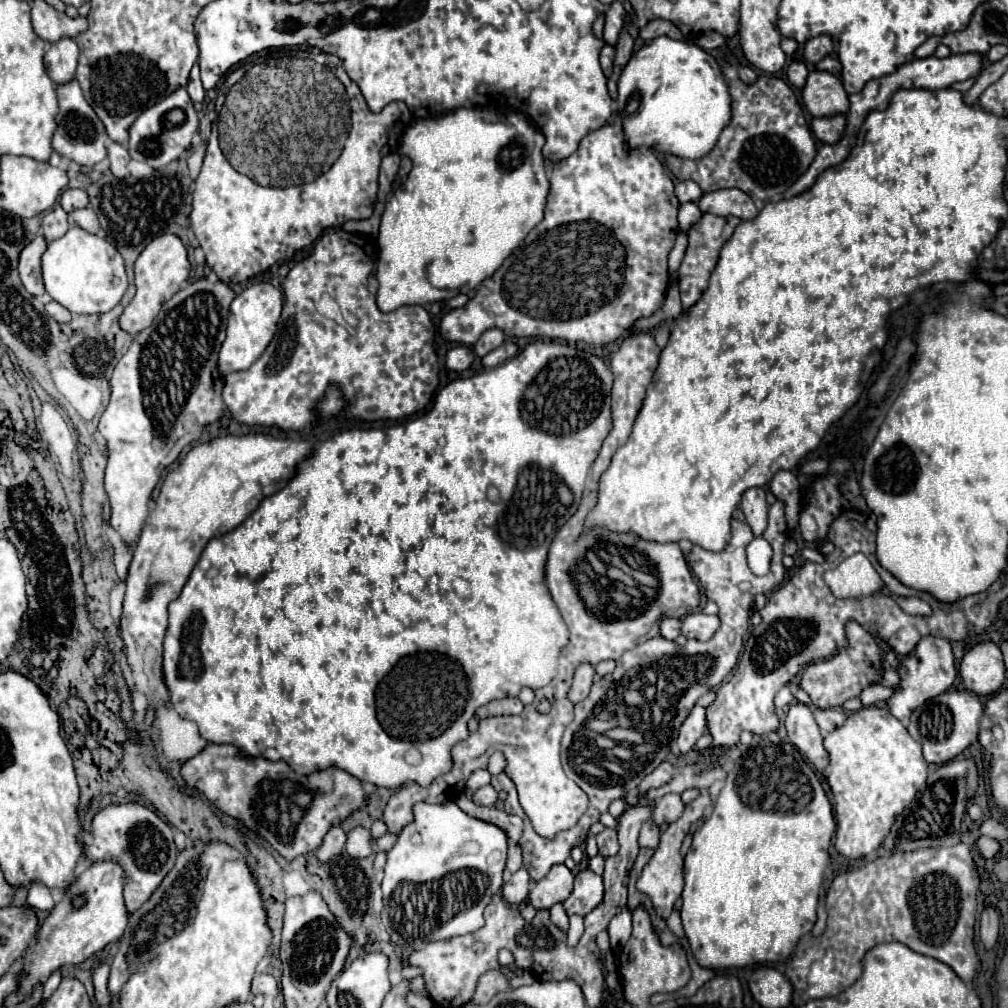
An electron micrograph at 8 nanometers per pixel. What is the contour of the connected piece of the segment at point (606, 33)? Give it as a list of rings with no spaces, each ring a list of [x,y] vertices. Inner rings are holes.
[[[619,1],[611,3],[609,5],[609,11],[605,13],[605,27],[603,27],[603,37],[605,37],[605,43],[609,45],[615,45],[617,43],[617,37],[619,37],[619,31],[623,27],[623,21],[625,21],[625,9]]]

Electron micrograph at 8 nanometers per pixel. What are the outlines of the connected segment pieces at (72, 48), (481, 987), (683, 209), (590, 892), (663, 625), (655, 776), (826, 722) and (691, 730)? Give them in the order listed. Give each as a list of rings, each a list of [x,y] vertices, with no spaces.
[[[63,37],[51,43],[45,51],[45,69],[53,83],[67,83],[73,79],[79,59],[79,47],[75,39]]]
[[[489,971],[489,973],[479,977],[471,1003],[479,1003],[479,1005],[489,1003],[495,993],[507,991],[507,989],[509,989],[509,981],[505,979],[505,975],[501,971]]]
[[[683,203],[681,207],[679,207],[679,229],[681,231],[689,231],[689,227],[693,225],[693,223],[697,223],[699,219],[701,219],[701,211],[699,211],[699,207],[697,207],[697,203]]]
[[[585,869],[575,875],[575,887],[573,893],[565,899],[567,913],[579,913],[587,915],[591,913],[599,903],[603,901],[603,879],[601,875]]]
[[[665,617],[665,619],[659,621],[659,631],[661,631],[661,635],[665,639],[673,641],[681,633],[681,621],[679,619],[673,619],[673,617]]]
[[[661,763],[653,773],[649,773],[649,775],[641,781],[639,789],[641,789],[641,791],[647,791],[647,789],[651,789],[651,787],[661,787],[661,785],[665,785],[671,777],[673,777],[673,765],[671,765],[671,763]]]
[[[831,707],[831,709],[813,709],[815,721],[821,731],[833,731],[835,727],[843,725],[843,711],[841,707]]]
[[[695,705],[687,719],[683,721],[681,729],[679,729],[679,737],[677,737],[677,747],[681,753],[687,753],[695,747],[695,741],[705,733],[707,725],[705,725],[705,707]]]

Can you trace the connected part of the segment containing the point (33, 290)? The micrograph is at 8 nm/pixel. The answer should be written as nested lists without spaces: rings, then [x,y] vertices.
[[[37,235],[31,243],[27,243],[27,247],[23,247],[19,255],[19,275],[25,289],[31,295],[45,293],[41,279],[41,255],[45,249],[47,249],[47,241],[43,239],[43,235]]]

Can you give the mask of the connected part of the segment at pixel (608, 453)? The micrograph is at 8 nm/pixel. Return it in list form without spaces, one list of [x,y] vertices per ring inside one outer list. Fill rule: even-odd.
[[[630,332],[623,345],[619,347],[619,351],[615,351],[609,359],[609,365],[611,365],[611,371],[613,371],[613,393],[611,393],[611,415],[613,415],[613,427],[609,431],[609,435],[605,437],[603,441],[603,447],[599,451],[599,457],[595,459],[593,463],[593,479],[597,481],[599,475],[603,471],[607,471],[609,463],[611,463],[611,457],[613,453],[627,441],[629,433],[631,433],[631,427],[633,427],[633,421],[641,409],[641,401],[645,397],[645,389],[647,385],[651,383],[651,377],[653,377],[653,371],[657,367],[657,361],[659,361],[659,354],[661,349],[655,343],[653,334],[651,332]]]

